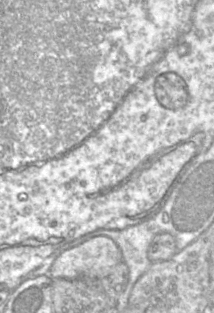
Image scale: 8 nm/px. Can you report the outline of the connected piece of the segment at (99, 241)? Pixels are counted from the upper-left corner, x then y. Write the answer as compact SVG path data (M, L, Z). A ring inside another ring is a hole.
M104 235L94 236L61 252L50 268L50 277L103 278L122 260L122 252L111 238Z

